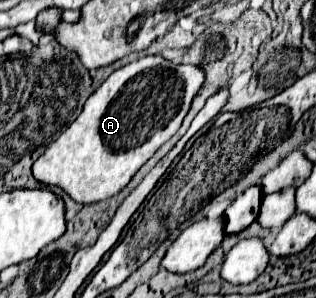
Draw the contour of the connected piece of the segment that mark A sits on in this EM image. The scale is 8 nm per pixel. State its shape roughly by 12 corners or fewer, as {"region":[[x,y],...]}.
{"region":[[196,66],[112,72],[34,162],[78,204],[118,194],[180,128]]}

